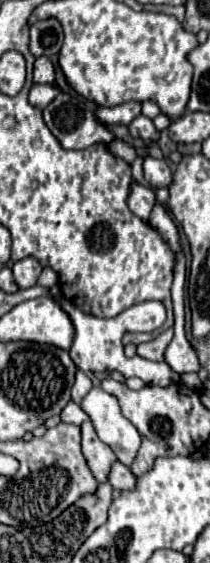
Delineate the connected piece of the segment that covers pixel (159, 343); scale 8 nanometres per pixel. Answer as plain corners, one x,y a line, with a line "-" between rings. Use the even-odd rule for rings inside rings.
173,329
163,331
159,337
155,337
149,343
143,343
143,357
149,361
165,361
165,349
169,345
169,341
173,339

